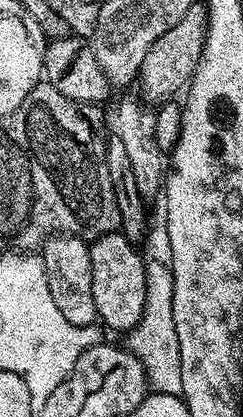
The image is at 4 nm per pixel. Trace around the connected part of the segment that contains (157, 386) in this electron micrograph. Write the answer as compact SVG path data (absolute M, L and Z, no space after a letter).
M151 259L146 268L146 302L145 312L135 325L128 331L125 341L126 349L143 362L146 369L148 387L158 394L177 396L181 388L181 352L177 341L176 325L173 324L173 276L171 267L166 261Z

